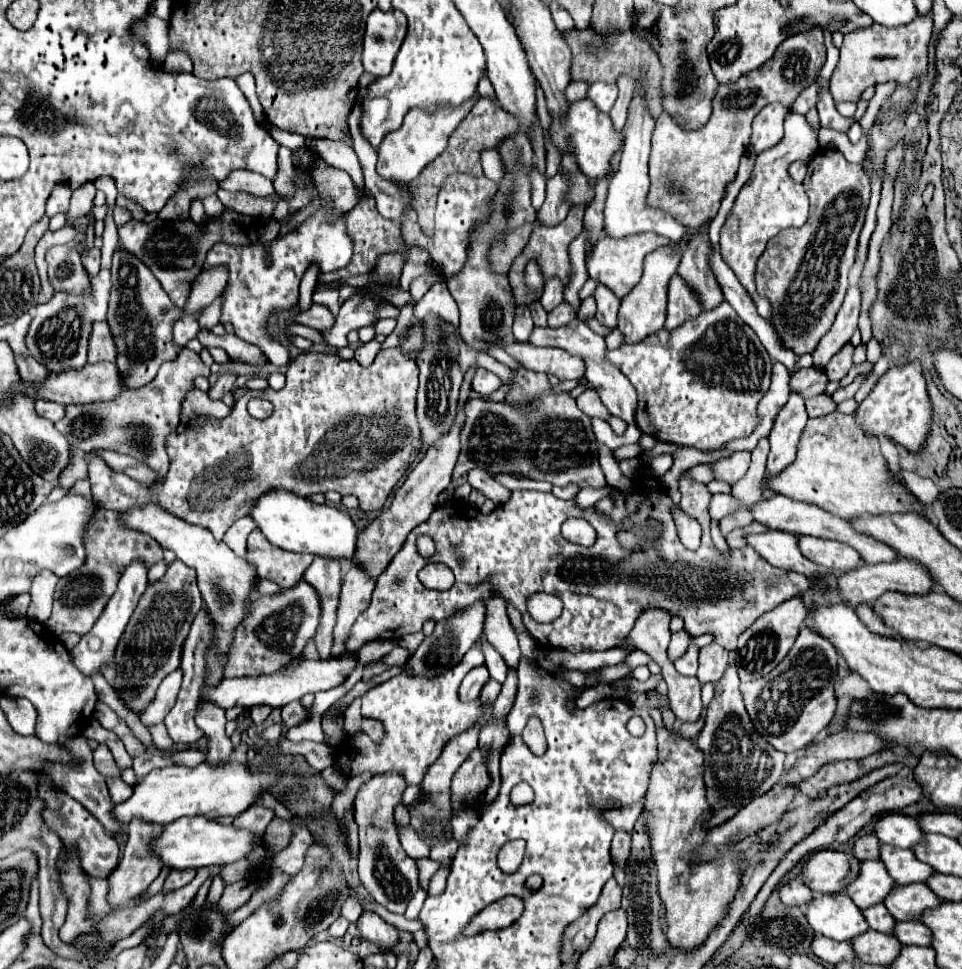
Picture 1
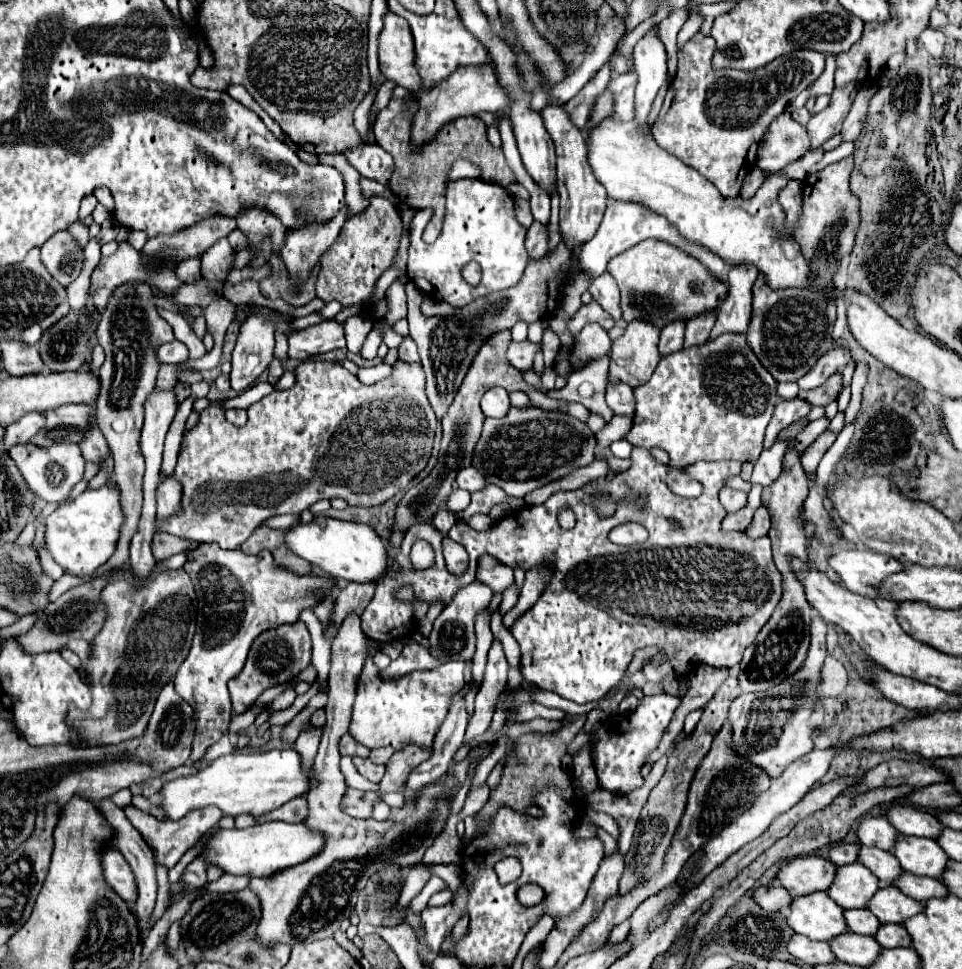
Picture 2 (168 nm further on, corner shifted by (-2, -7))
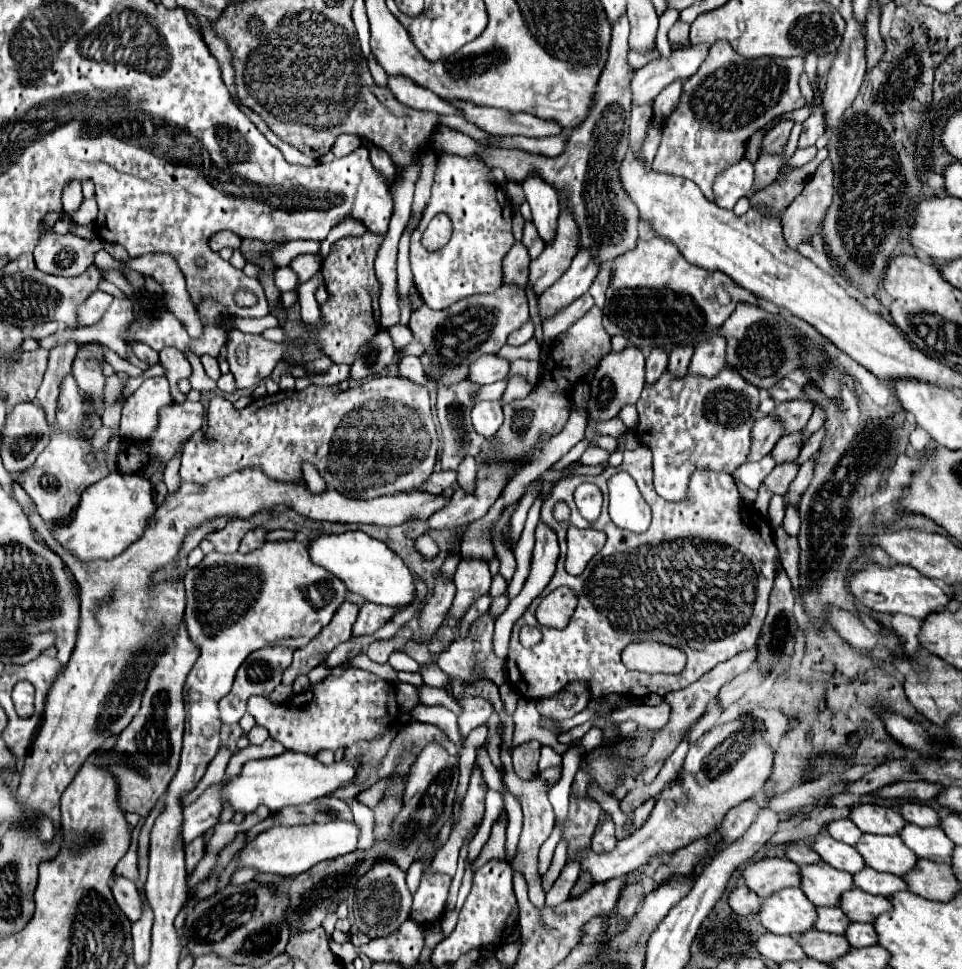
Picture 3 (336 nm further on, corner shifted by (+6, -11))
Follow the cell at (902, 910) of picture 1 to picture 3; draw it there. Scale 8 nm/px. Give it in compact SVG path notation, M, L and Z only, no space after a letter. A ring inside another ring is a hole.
M851 889L843 893L839 907L851 921L857 921L857 923L871 923L873 919L877 919L877 915L893 909L887 897L869 895L861 889Z

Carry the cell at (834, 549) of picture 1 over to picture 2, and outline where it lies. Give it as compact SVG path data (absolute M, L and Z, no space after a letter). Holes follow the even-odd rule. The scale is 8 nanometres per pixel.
M837 551L829 565L839 573L843 585L859 595L869 599L879 599L881 581L889 575L903 571L903 563L875 551Z

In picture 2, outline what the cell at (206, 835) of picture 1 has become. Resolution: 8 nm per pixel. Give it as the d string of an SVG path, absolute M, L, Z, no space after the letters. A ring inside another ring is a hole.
M271 821L247 829L221 829L217 835L213 835L207 851L201 857L205 857L207 863L219 865L225 873L231 875L269 877L281 869L313 859L323 851L323 847L325 847L325 835L321 831L311 829L305 823Z

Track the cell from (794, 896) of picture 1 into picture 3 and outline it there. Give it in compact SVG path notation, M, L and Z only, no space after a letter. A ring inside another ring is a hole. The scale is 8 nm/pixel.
M739 885L729 895L729 905L737 915L753 915L761 909L761 897L755 895L755 891L749 891L749 887Z

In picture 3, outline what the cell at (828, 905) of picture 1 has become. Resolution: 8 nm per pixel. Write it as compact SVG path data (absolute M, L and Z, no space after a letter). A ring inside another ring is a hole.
M789 887L763 899L759 917L767 931L797 937L813 929L817 907L805 899L805 893L799 887Z

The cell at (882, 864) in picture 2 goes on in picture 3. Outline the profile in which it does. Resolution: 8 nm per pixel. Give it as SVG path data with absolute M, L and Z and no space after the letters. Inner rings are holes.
M821 833L815 837L813 849L821 855L821 859L825 863L833 865L835 869L849 871L849 873L857 873L857 871L865 869L865 861L861 859L861 855L857 855L855 847L841 843L841 841L835 841L827 833Z

